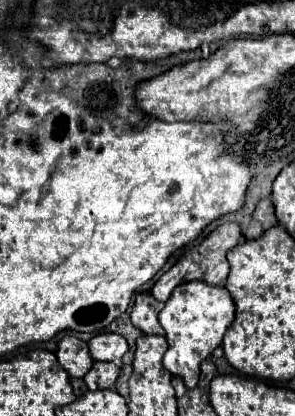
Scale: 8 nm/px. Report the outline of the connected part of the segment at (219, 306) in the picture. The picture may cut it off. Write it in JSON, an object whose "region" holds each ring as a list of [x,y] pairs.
{"region":[[[194,280],[180,284],[160,312],[160,326],[166,332],[168,350],[164,354],[164,368],[182,378],[186,388],[196,388],[200,376],[200,362],[222,344],[224,332],[234,322],[234,300],[224,286],[210,286]]]}

